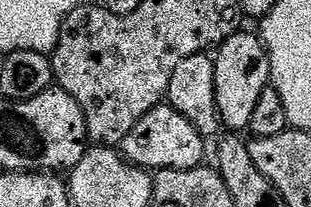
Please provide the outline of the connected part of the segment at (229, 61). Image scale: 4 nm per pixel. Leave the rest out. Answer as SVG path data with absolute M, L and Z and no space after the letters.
M236 32L227 37L217 47L217 53L214 55L219 120L231 132L247 130L249 120L253 120L253 112L261 92L265 92L271 86L271 65L267 49L263 47L262 37L258 33L243 33Z

